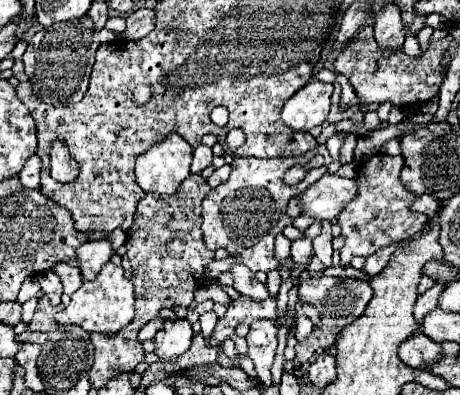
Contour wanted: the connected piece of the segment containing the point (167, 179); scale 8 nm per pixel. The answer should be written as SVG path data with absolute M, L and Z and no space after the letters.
M170 134L166 136L164 142L152 146L136 160L136 182L144 192L172 194L178 190L182 180L190 174L190 162L192 162L192 148L178 134Z

